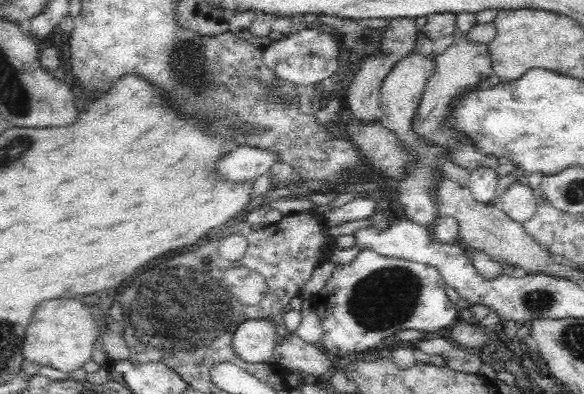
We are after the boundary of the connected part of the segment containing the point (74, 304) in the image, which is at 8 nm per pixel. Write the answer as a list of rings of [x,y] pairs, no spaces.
[[[74,297],[70,300],[68,298],[48,300],[36,308],[36,318],[46,320],[46,324],[58,324],[58,328],[42,330],[38,326],[28,326],[26,338],[24,338],[26,346],[22,346],[24,358],[38,365],[51,366],[68,374],[73,370],[82,369],[84,362],[91,358],[94,342],[100,336],[98,326],[84,303],[74,300]]]

